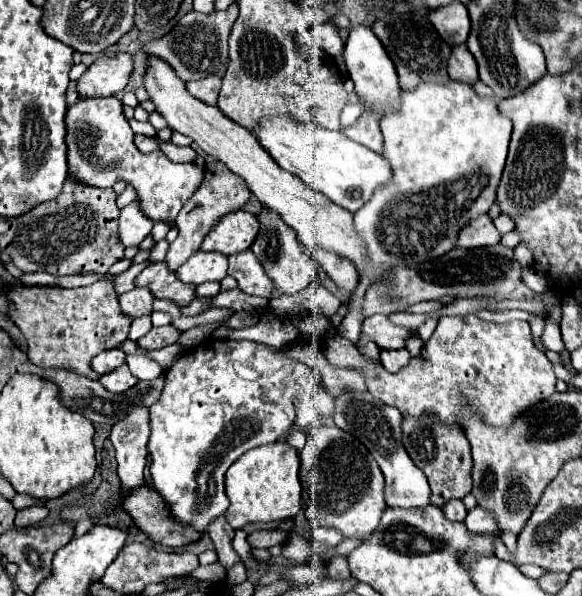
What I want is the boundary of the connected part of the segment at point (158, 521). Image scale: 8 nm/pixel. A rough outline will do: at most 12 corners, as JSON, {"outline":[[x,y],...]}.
{"outline":[[142,485],[124,511],[154,543],[182,547],[198,539],[168,517],[156,489]]}

